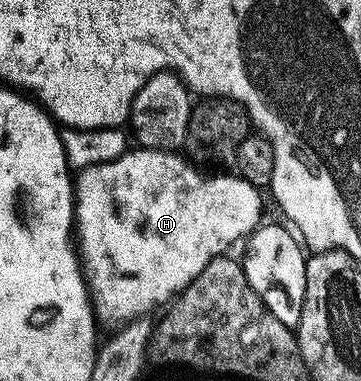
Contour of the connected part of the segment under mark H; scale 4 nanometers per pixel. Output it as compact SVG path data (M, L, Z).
M128 153L117 157L111 163L102 163L96 167L80 170L73 183L73 223L77 228L77 254L81 260L81 270L91 297L91 306L100 324L126 325L139 314L149 314L153 309L162 308L176 293L185 290L195 280L197 273L205 269L208 259L216 259L219 255L230 252L231 243L237 242L239 235L240 239L250 235L260 226L264 218L262 217L263 199L259 196L262 194L257 193L256 188L247 184L245 180L238 177L206 179L201 172L191 171L192 164L183 163L184 156L179 153L139 154L143 155Z

